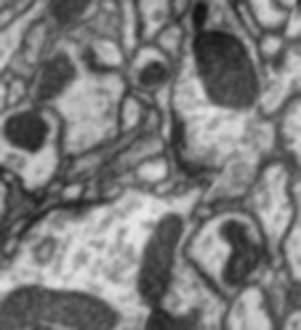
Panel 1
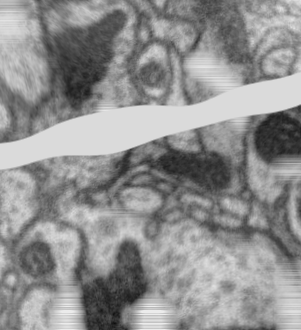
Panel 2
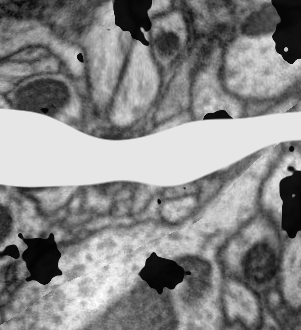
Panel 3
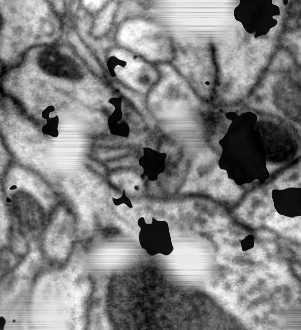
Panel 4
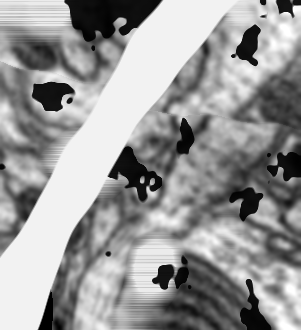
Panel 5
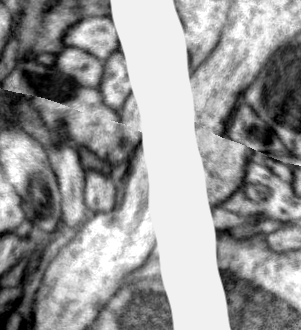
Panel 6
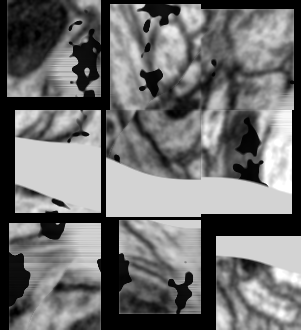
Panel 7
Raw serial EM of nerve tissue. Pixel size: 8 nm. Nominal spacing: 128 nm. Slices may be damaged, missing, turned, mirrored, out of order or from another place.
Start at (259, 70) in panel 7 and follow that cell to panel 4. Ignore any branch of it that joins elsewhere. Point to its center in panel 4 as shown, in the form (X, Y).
(5, 21)

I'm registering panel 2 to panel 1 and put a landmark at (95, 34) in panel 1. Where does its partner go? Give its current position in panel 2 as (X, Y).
(203, 24)

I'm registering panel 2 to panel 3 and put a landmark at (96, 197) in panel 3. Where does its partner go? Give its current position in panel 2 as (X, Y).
(224, 182)

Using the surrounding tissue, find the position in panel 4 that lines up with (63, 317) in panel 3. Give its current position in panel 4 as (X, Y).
(223, 285)

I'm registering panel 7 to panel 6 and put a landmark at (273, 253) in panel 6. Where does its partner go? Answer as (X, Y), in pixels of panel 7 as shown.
(68, 283)

